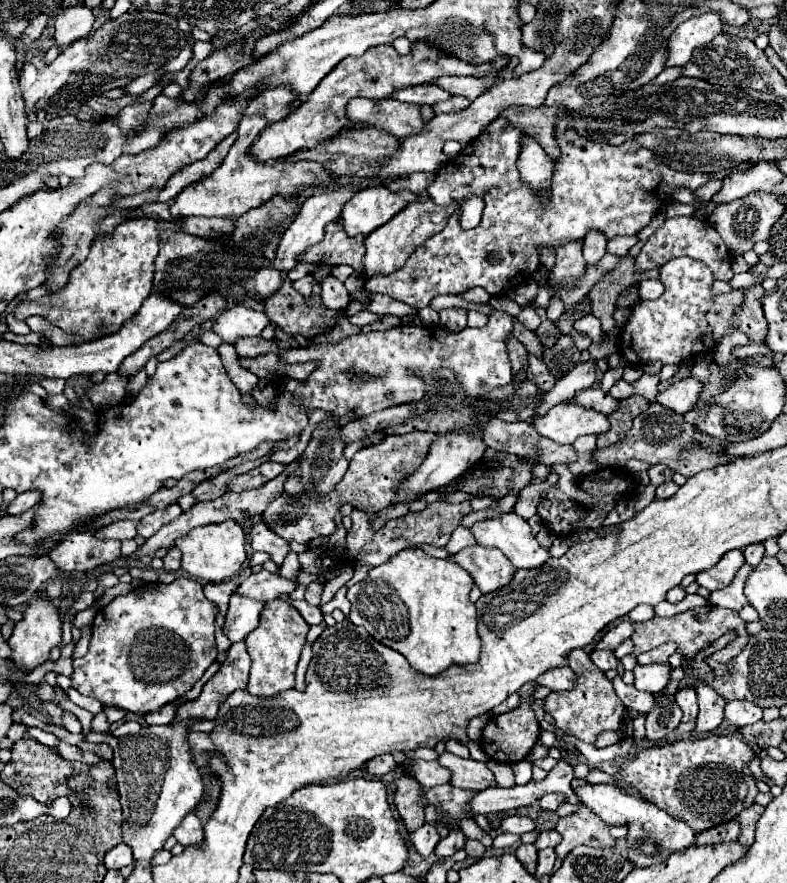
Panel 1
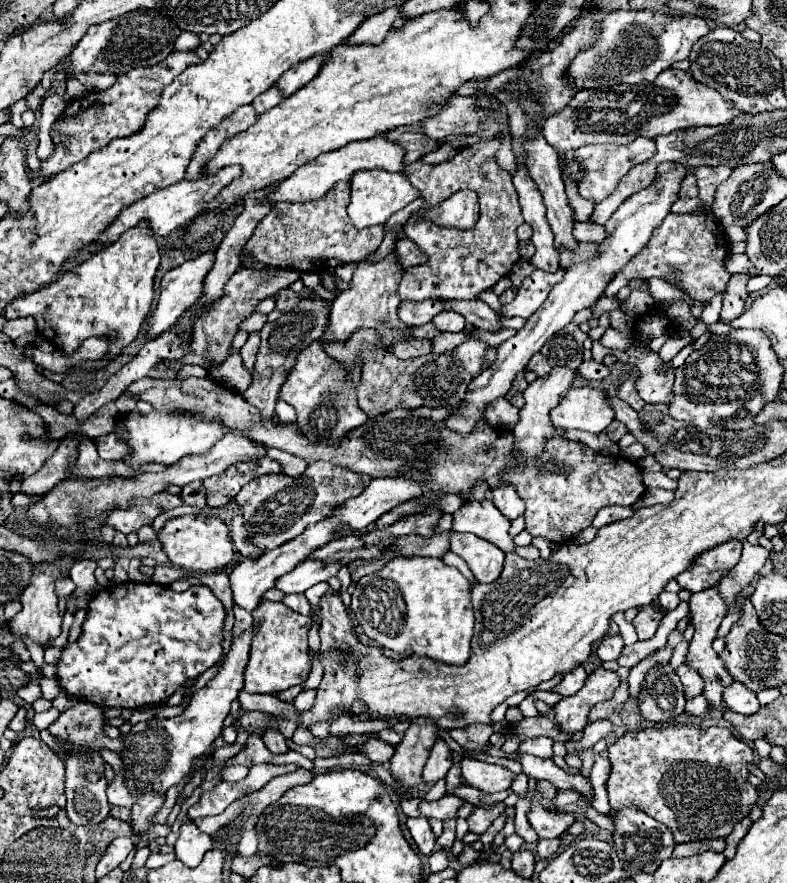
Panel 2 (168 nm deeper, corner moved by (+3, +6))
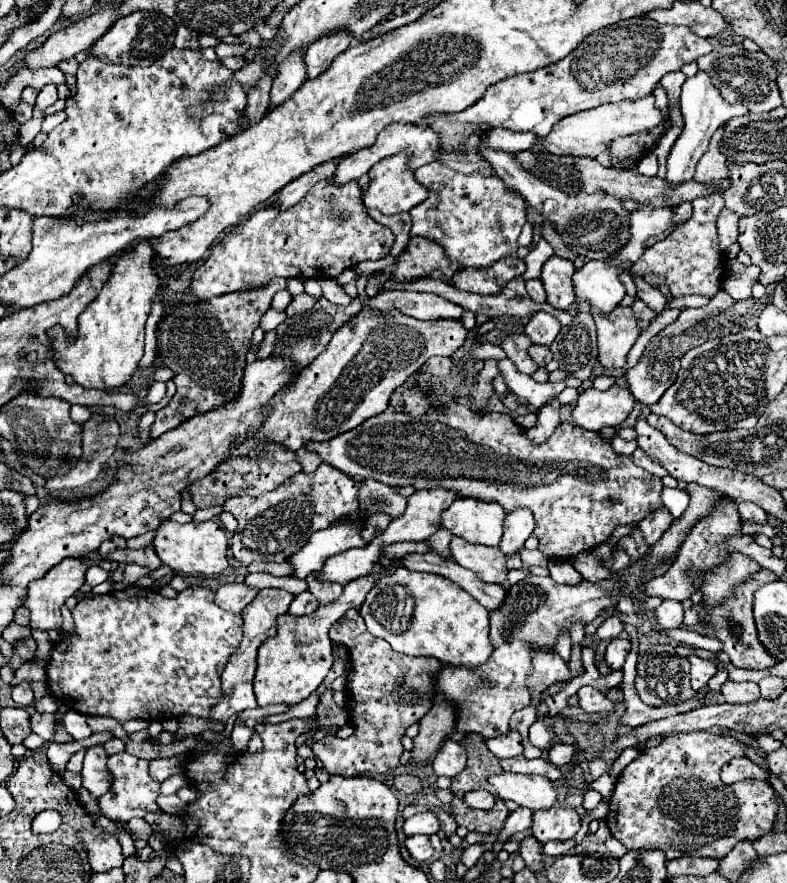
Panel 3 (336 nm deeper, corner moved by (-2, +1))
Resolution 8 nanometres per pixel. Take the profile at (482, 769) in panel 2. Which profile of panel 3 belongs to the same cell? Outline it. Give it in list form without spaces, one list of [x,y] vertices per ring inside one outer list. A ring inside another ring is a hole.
[[[504,771],[490,775],[488,783],[502,799],[512,799],[528,809],[550,809],[556,803],[554,785],[538,775],[516,775]]]

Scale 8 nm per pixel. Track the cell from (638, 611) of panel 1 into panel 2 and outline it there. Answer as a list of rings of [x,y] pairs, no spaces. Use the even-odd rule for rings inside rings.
[[[617,612],[611,620],[619,627],[619,635],[623,638],[625,645],[631,645],[638,641],[636,630],[632,623],[625,620],[624,612]]]

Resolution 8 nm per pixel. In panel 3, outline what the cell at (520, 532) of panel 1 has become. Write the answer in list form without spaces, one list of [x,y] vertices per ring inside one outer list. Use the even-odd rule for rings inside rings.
[[[458,497],[448,511],[444,511],[442,525],[476,545],[498,547],[502,539],[502,519],[506,511],[496,503],[476,501],[474,497]]]

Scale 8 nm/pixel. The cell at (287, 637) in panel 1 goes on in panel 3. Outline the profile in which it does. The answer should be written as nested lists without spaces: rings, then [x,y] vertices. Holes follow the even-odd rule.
[[[400,557],[388,559],[390,567],[384,567],[384,573],[368,573],[364,577],[358,577],[356,581],[350,581],[344,587],[342,595],[348,595],[348,601],[336,601],[332,605],[318,607],[312,615],[296,617],[290,613],[284,613],[278,617],[278,633],[272,639],[266,639],[258,649],[258,669],[254,677],[254,695],[260,707],[274,705],[274,703],[300,703],[306,699],[328,675],[334,659],[332,659],[332,641],[328,637],[328,629],[340,619],[348,609],[360,607],[366,593],[372,589],[372,585],[384,577],[394,573],[394,569],[400,567]]]

